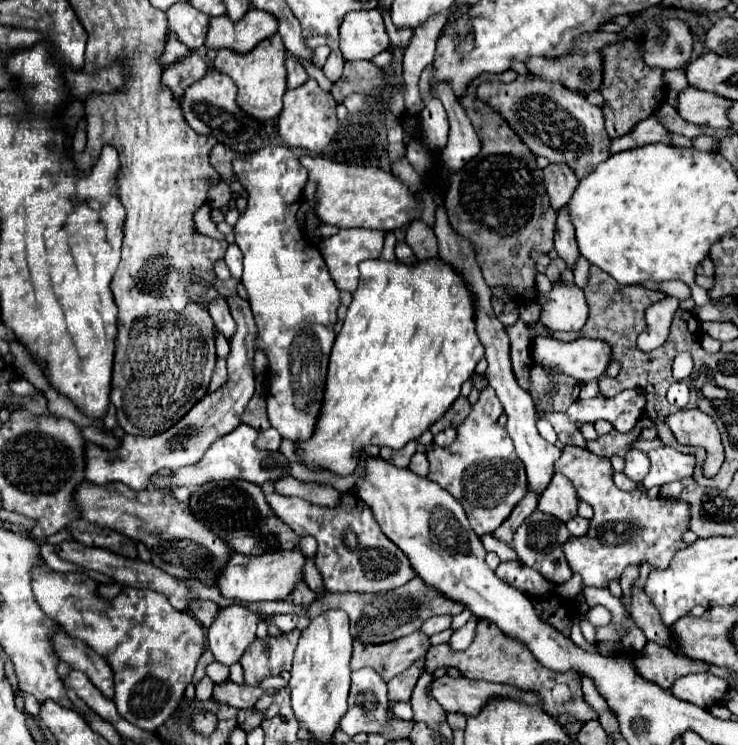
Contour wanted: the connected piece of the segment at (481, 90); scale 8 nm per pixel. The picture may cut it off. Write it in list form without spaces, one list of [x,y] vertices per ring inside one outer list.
[[[518,75],[512,83],[484,81],[478,85],[476,95],[488,103],[512,127],[520,141],[534,153],[544,155],[550,163],[566,163],[578,179],[584,179],[608,155],[610,137],[604,131],[602,109],[588,103],[580,93],[556,81],[544,81],[536,75]]]

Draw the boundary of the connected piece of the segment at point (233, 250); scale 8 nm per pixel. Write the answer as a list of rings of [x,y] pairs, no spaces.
[[[236,243],[228,245],[228,251],[224,255],[224,261],[226,261],[232,277],[234,279],[240,279],[242,277],[242,251],[240,251],[240,247]]]

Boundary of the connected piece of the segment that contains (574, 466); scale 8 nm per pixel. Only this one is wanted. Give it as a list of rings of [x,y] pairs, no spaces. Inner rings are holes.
[[[564,447],[562,457],[554,463],[554,471],[566,475],[572,481],[578,498],[587,502],[594,511],[590,531],[582,537],[572,537],[562,545],[572,573],[580,575],[586,587],[608,587],[610,579],[620,579],[626,565],[642,565],[648,561],[652,567],[668,567],[672,555],[680,551],[680,547],[686,547],[680,537],[688,529],[688,507],[684,507],[684,503],[660,503],[660,499],[648,499],[640,489],[634,489],[632,493],[620,491],[612,481],[612,463],[608,459],[582,447]]]

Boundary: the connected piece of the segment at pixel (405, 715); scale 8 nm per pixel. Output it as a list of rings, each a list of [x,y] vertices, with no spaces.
[[[398,702],[394,705],[394,714],[401,720],[413,721],[413,711],[409,702]]]

